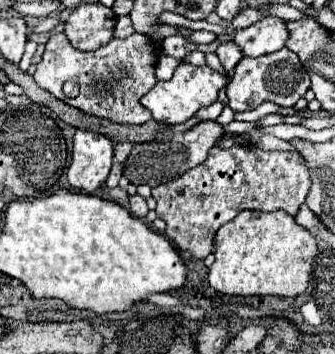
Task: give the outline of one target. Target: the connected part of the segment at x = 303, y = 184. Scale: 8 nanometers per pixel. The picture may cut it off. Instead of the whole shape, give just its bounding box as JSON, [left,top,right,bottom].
[152,143,312,259]

